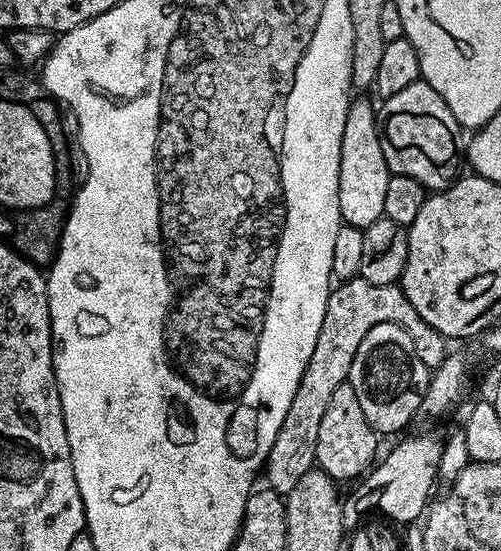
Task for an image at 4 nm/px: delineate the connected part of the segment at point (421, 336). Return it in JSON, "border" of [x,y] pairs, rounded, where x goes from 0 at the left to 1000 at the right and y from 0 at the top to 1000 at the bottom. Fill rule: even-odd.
{"border":[[[717,499],[679,512],[657,534],[645,593],[637,593],[637,615],[629,615],[629,637],[621,637],[621,659],[613,659],[613,673],[605,673],[597,710],[589,710],[589,724],[581,724],[573,760],[565,760],[565,775],[557,775],[557,789],[549,789],[549,804],[541,804],[541,819],[529,835],[525,866],[537,871],[531,873],[535,886],[573,898],[581,884],[589,884],[589,877],[597,877],[597,869],[605,869],[605,862],[627,849],[633,835],[629,804],[637,804],[637,766],[653,746],[661,715],[695,693],[701,659],[709,652],[709,637],[717,637],[717,623],[725,623],[733,601],[741,601],[741,593],[756,593],[756,586],[802,590],[820,608],[836,652],[844,652],[860,673],[872,670],[900,639],[898,628],[888,628],[894,626],[892,613],[868,601],[868,593],[860,593],[860,586],[852,586],[844,572],[828,564],[828,557],[820,557],[798,515],[733,514],[733,506]]]}

